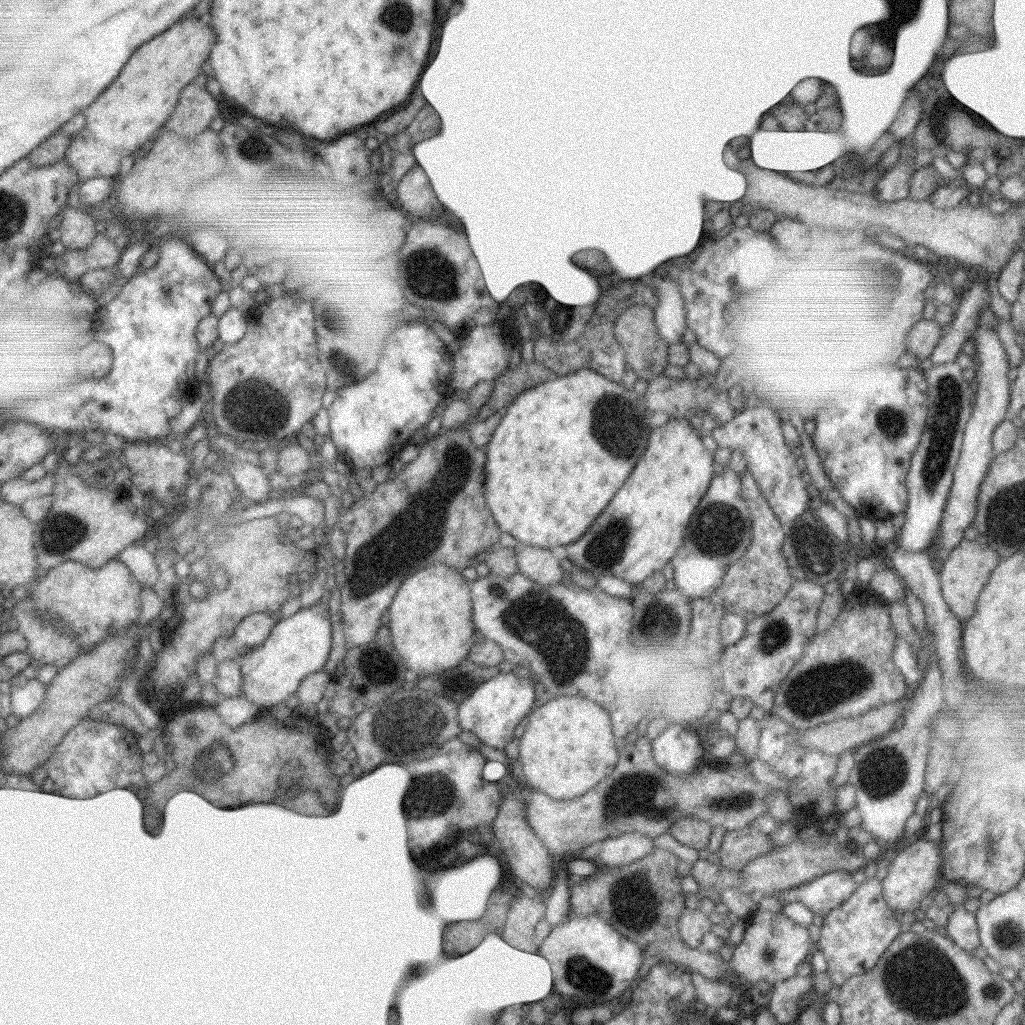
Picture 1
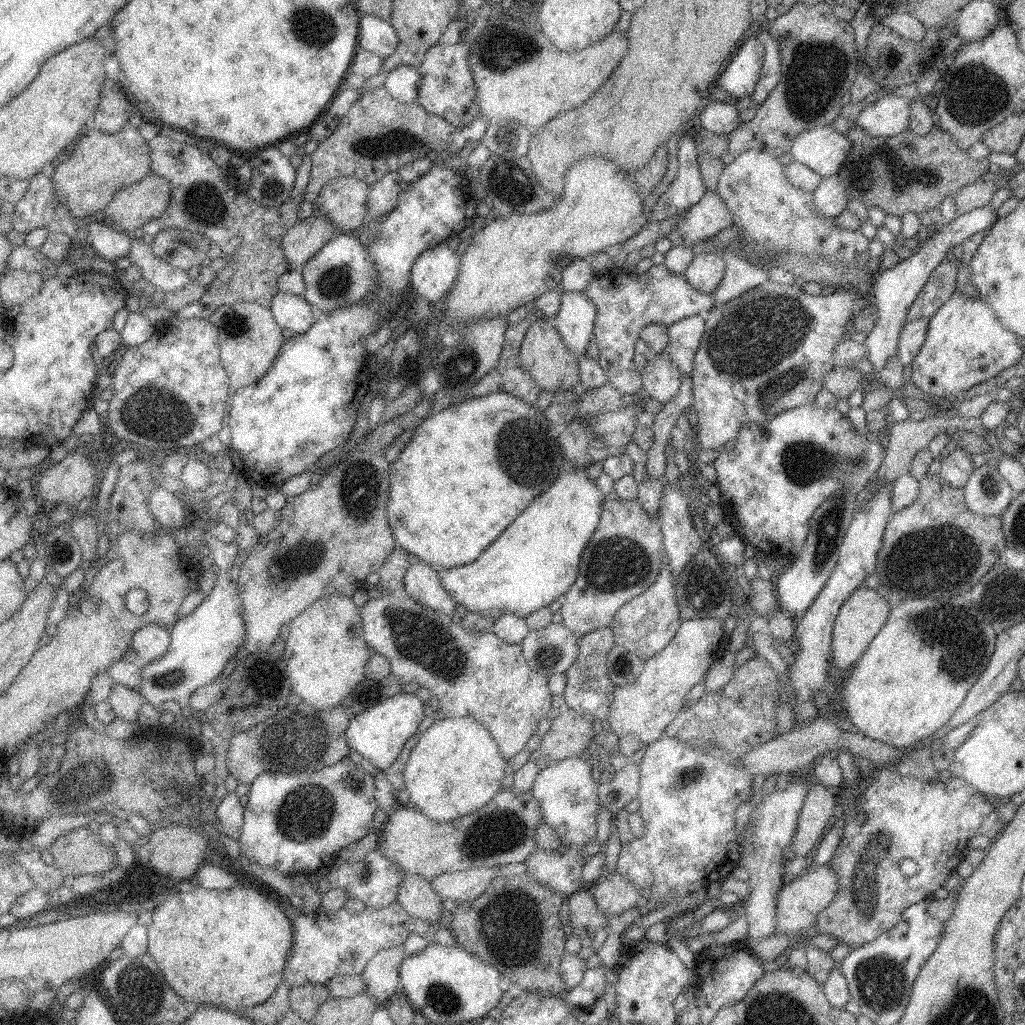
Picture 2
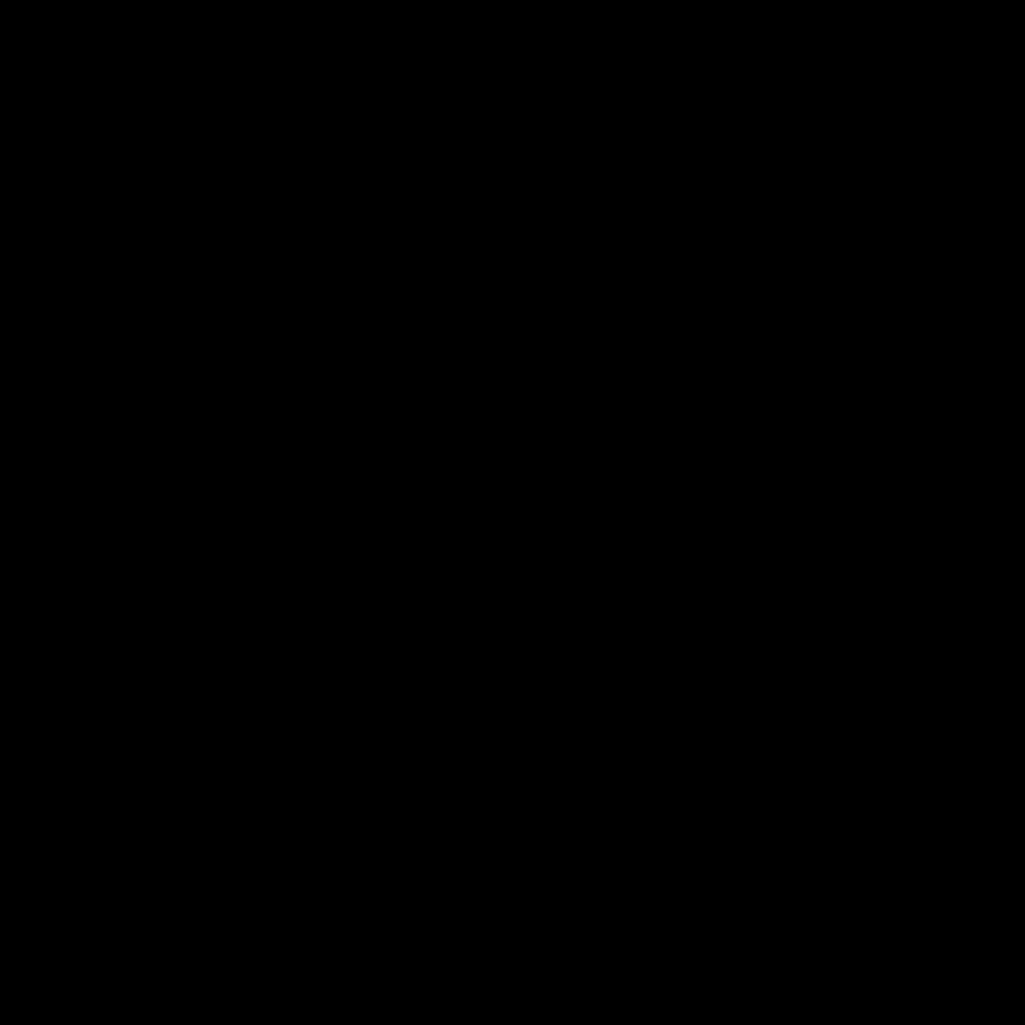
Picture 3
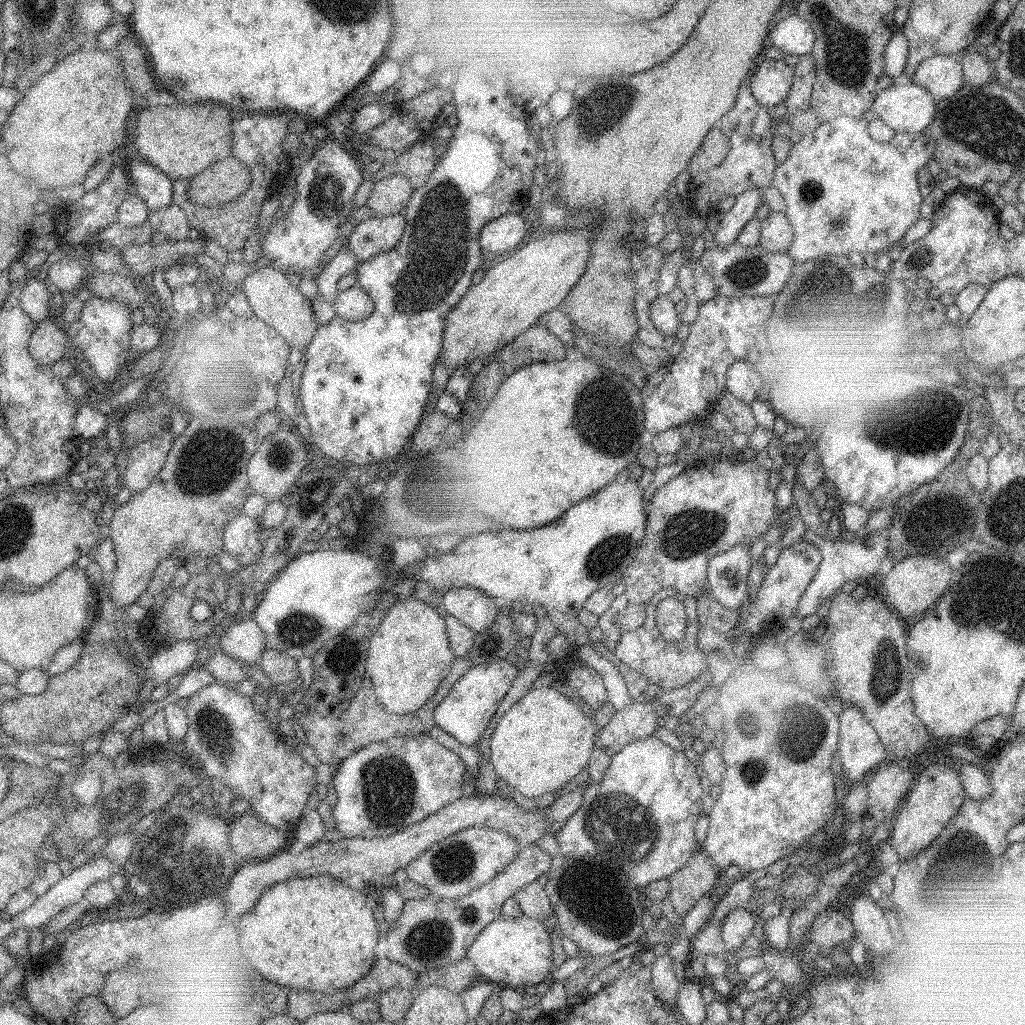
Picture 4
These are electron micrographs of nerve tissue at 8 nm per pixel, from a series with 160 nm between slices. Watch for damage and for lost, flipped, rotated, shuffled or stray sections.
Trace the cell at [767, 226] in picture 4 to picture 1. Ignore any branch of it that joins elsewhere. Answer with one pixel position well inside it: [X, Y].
[792, 237]

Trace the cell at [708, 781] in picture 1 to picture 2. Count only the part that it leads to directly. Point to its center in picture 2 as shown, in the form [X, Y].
[501, 833]

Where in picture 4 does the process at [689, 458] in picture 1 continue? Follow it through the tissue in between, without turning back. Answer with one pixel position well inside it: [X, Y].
[558, 566]

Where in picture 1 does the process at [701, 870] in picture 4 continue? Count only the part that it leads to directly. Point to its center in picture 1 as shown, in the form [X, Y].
[739, 847]

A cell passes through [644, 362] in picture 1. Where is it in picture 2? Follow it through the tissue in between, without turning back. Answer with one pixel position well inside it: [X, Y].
[541, 353]

